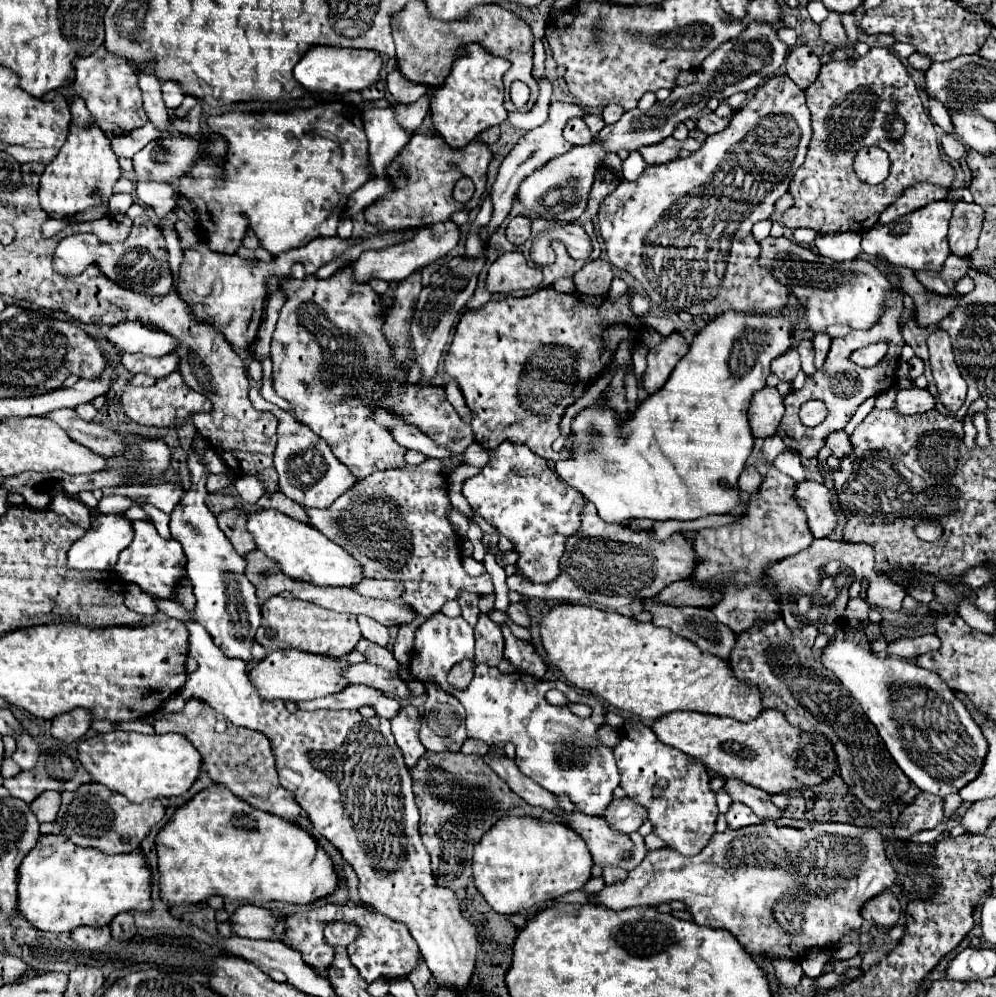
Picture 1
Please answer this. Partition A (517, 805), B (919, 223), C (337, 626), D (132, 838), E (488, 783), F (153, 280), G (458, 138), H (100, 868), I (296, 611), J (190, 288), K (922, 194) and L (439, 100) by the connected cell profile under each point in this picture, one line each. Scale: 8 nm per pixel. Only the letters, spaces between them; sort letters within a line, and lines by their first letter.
A E
B
C I
D
F
G L
H
J
K

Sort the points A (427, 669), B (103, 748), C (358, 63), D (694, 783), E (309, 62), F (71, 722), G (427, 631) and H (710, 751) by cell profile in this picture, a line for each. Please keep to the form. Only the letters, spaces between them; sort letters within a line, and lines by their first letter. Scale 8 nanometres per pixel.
A G
B
C E
D
F
H

